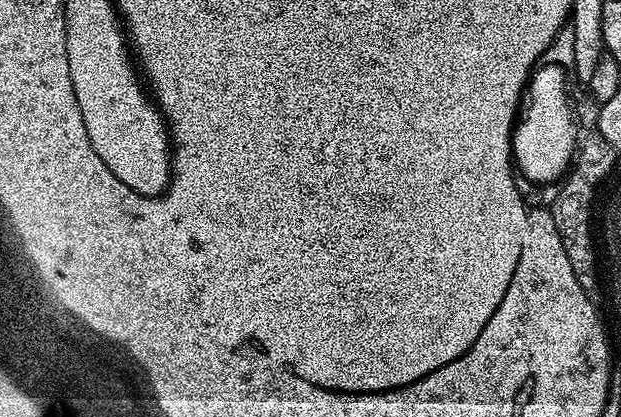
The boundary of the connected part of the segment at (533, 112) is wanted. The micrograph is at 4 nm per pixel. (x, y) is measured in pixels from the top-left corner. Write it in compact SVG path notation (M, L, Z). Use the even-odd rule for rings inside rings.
M544 63L537 66L526 89L530 101L528 103L527 100L525 111L513 128L515 166L522 175L535 183L557 182L569 170L575 158L578 130L568 101L566 75L565 68L556 64Z

